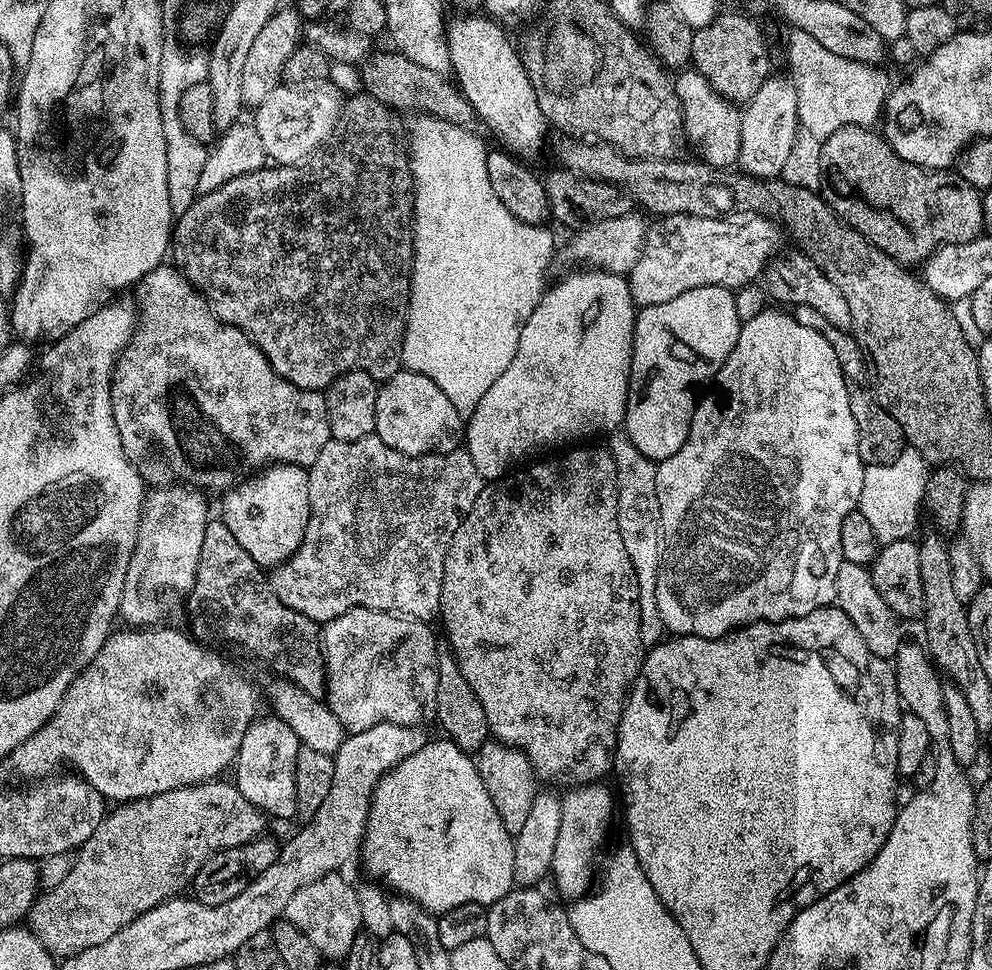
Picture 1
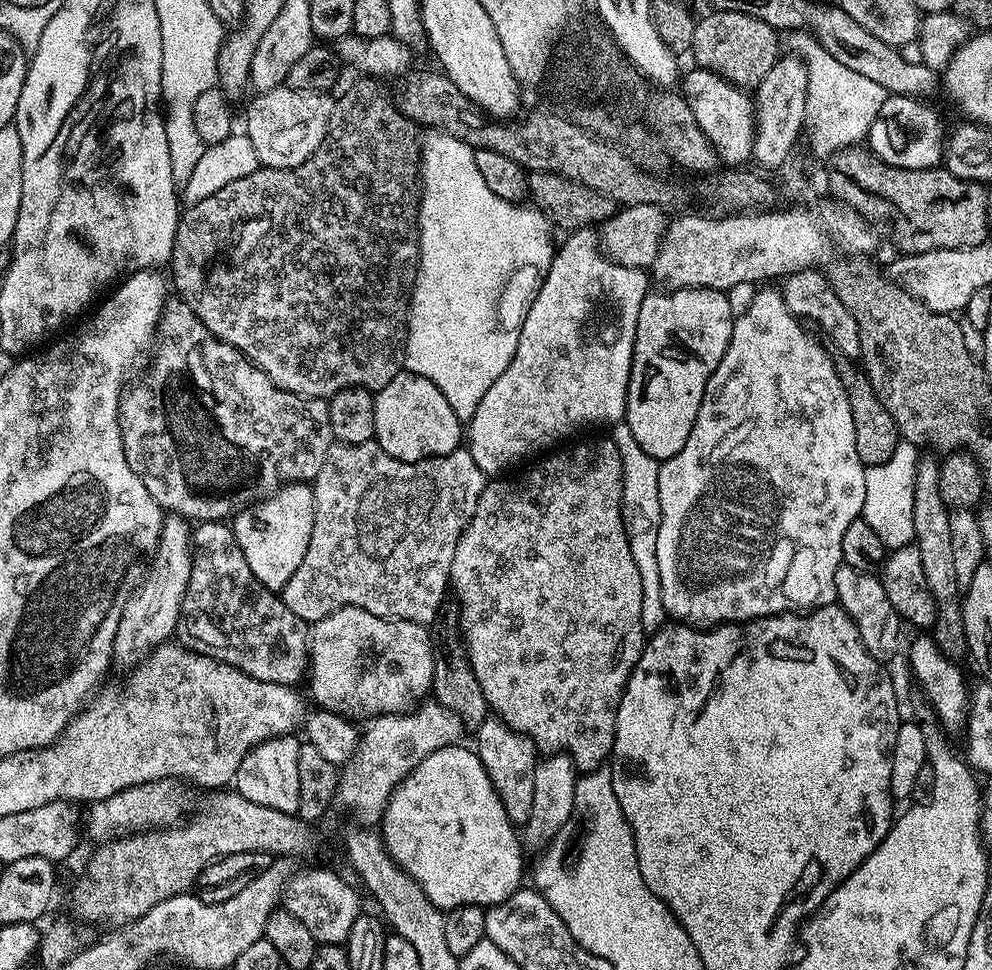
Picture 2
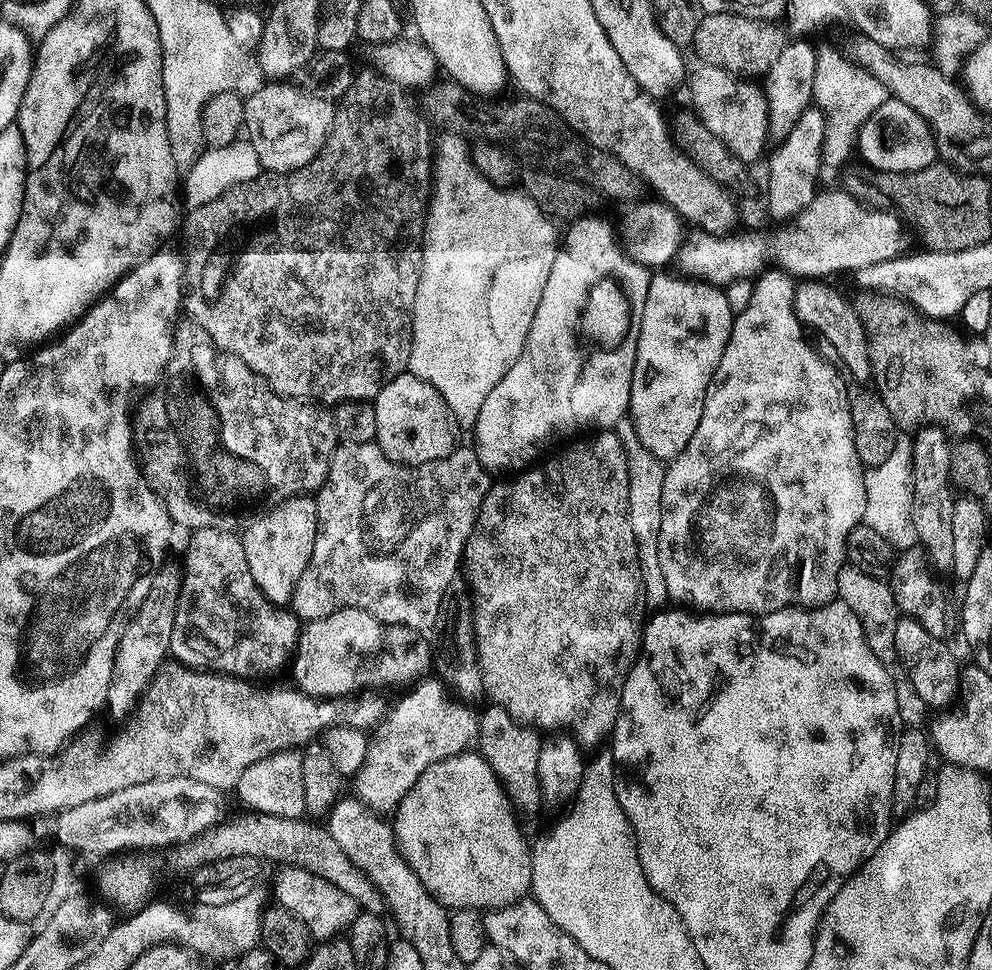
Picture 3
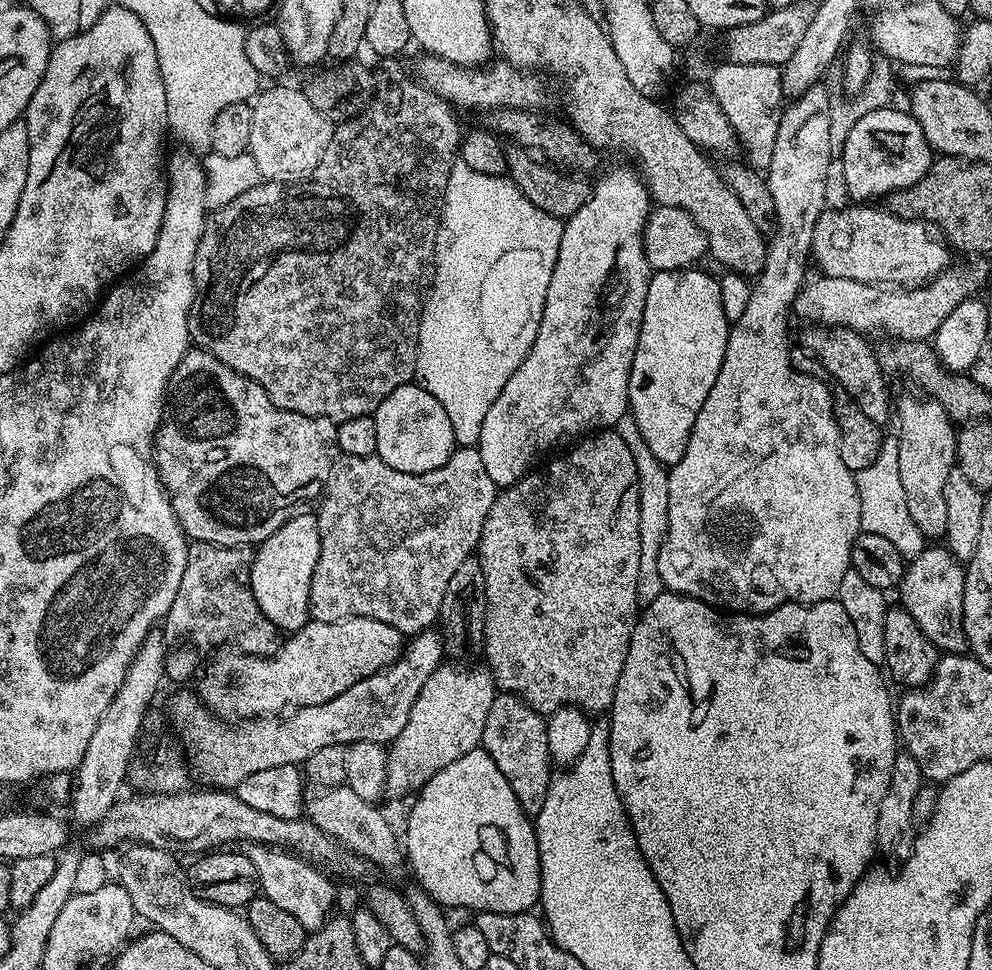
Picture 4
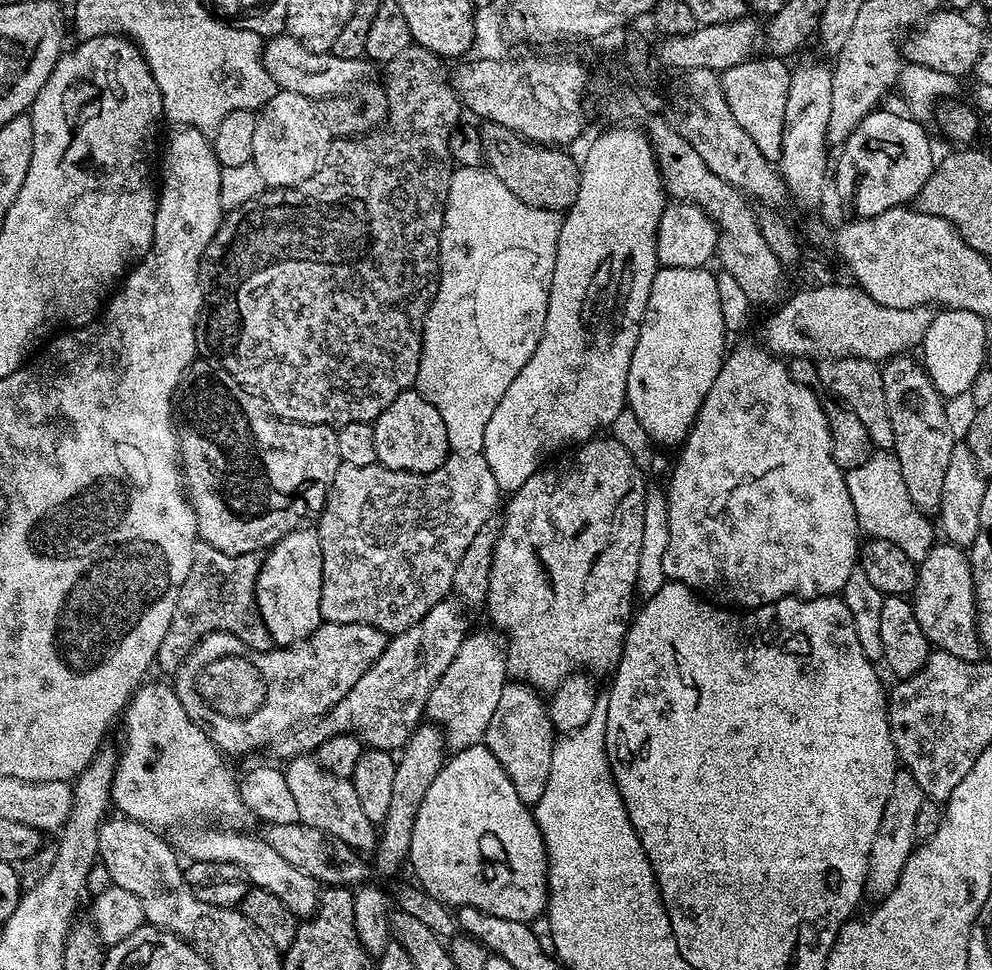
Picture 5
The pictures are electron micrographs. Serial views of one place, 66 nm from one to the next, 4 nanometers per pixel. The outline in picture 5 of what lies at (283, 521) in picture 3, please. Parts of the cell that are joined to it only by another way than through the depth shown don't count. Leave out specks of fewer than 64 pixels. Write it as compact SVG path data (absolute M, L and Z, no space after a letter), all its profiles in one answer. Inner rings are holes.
M312 526L295 528L277 540L267 549L260 562L260 573L256 579L256 605L276 646L301 644L322 623L322 542L319 531L308 527Z

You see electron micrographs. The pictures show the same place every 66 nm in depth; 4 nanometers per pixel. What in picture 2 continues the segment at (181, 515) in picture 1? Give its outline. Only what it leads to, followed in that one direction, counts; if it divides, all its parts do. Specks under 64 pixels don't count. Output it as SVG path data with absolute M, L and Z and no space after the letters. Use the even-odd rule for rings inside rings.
M177 516L165 519L163 530L160 532L159 548L151 561L145 582L137 587L136 593L138 594L135 598L127 603L125 601L121 607L113 648L113 659L118 664L120 662L124 666L130 666L129 668L135 667L147 657L149 652L152 652L158 645L167 643L175 635L182 598L185 597L186 585L190 578L191 535L192 530L187 519ZM170 552L174 552L172 558L170 558ZM176 566L178 566L178 576L170 574L170 568L176 568ZM166 578L168 578L166 584L158 582ZM158 586L166 586L166 590L158 590Z

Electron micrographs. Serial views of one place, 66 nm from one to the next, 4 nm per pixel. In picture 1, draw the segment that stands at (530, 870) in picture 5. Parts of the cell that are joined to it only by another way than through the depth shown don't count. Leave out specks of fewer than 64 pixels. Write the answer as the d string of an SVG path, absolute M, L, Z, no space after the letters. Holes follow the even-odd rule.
M439 738L433 742L426 742L422 750L410 754L398 766L394 766L388 773L380 779L374 794L372 795L372 805L368 808L368 825L364 831L364 843L362 845L362 860L368 867L368 872L372 876L377 876L384 884L389 884L393 893L401 896L408 896L411 900L418 902L428 912L439 914L446 910L454 910L454 906L462 906L462 902L478 902L485 906L491 906L513 891L514 888L514 852L513 833L502 826L502 818L498 818L498 810L494 810L494 802L490 802L490 794L482 782L482 778L476 769L476 761L469 753L462 751L457 744L452 743L447 738Z

